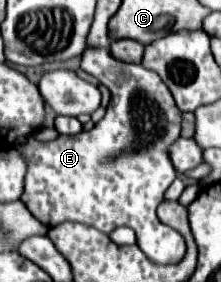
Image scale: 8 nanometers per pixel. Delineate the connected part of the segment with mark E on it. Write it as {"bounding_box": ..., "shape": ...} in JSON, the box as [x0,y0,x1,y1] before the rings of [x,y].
{"bounding_box":[17,46,185,264],"shape":[[[87,46],[81,68],[111,90],[107,114],[93,126],[91,132],[59,136],[51,142],[37,142],[33,136],[17,142],[17,150],[21,150],[21,154],[27,158],[27,176],[21,200],[47,228],[61,222],[81,222],[109,234],[119,226],[129,226],[137,234],[137,246],[149,260],[157,264],[177,264],[185,256],[185,240],[177,230],[161,224],[155,210],[165,198],[165,190],[177,176],[169,156],[169,146],[181,136],[181,110],[157,72],[147,70],[141,64],[121,62],[113,58],[107,48]]]}

